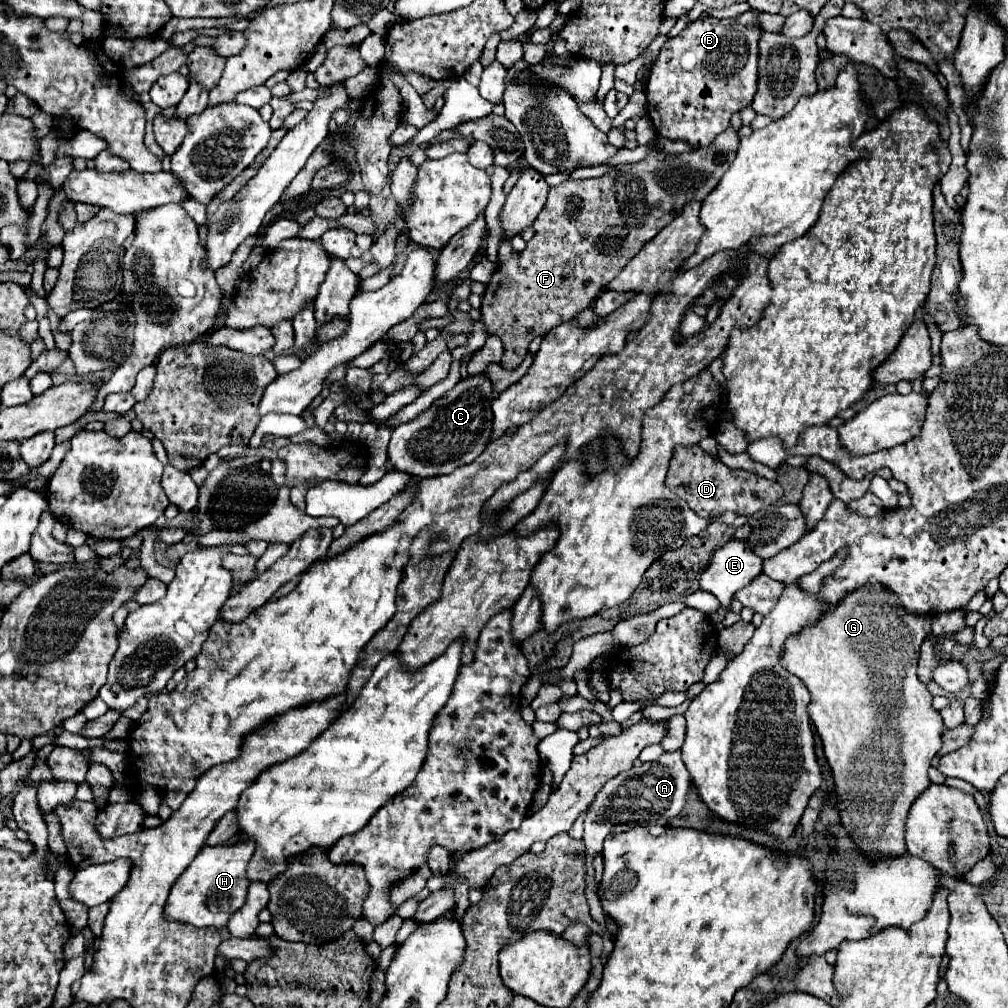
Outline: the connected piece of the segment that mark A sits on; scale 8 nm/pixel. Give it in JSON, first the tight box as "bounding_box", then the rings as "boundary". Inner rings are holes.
{"bounding_box":[584,752,690,956],"boundary":[[[664,752],[658,762],[652,764],[640,764],[632,766],[626,772],[620,772],[612,780],[608,780],[602,790],[594,796],[590,808],[588,808],[588,818],[584,818],[584,844],[586,844],[586,882],[585,894],[590,910],[590,915],[603,928],[601,937],[603,939],[603,955],[608,956],[612,952],[614,944],[611,932],[607,929],[602,906],[597,894],[595,884],[595,871],[593,868],[594,857],[602,852],[602,842],[606,836],[614,832],[616,824],[648,824],[648,822],[662,822],[668,818],[674,818],[680,814],[680,810],[686,804],[686,794],[690,790],[690,774],[684,768],[684,762],[680,758],[680,752]]]}

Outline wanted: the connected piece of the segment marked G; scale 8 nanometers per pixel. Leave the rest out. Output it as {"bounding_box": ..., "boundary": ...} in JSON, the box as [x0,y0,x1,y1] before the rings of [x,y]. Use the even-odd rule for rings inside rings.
{"bounding_box":[780,586,944,858],"boundary":[[[868,586],[848,594],[840,604],[830,606],[816,624],[788,638],[780,660],[812,694],[808,712],[822,738],[824,756],[834,776],[834,794],[842,824],[870,858],[900,856],[906,852],[904,822],[908,808],[930,786],[928,768],[942,746],[944,722],[938,710],[932,708],[932,694],[916,674],[920,644],[928,636],[930,624],[930,616],[908,614],[882,586]]]}

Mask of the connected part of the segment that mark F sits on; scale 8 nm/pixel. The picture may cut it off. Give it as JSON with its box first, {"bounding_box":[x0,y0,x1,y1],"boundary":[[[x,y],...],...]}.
{"bounding_box":[480,128,738,368],"boundary":[[[728,128],[708,148],[684,152],[678,156],[662,154],[658,142],[650,142],[648,148],[650,150],[644,160],[618,164],[600,178],[566,180],[558,186],[552,186],[548,192],[548,202],[534,222],[536,234],[524,252],[512,252],[510,240],[500,242],[500,264],[490,284],[486,286],[480,312],[488,334],[500,336],[504,344],[504,358],[500,362],[502,368],[518,368],[528,354],[530,342],[536,336],[546,334],[564,320],[572,320],[578,312],[590,308],[590,302],[600,294],[602,286],[608,284],[642,250],[646,242],[650,242],[666,224],[670,224],[686,204],[694,200],[702,202],[716,188],[722,174],[732,164],[738,150],[738,134]]]}

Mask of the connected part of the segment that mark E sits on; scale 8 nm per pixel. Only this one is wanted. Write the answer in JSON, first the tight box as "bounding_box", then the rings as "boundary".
{"bounding_box":[698,540,762,610],"boundary":[[[742,540],[726,542],[712,556],[708,568],[700,574],[698,586],[714,594],[720,604],[730,610],[730,600],[736,590],[748,586],[762,572],[762,560]]]}

